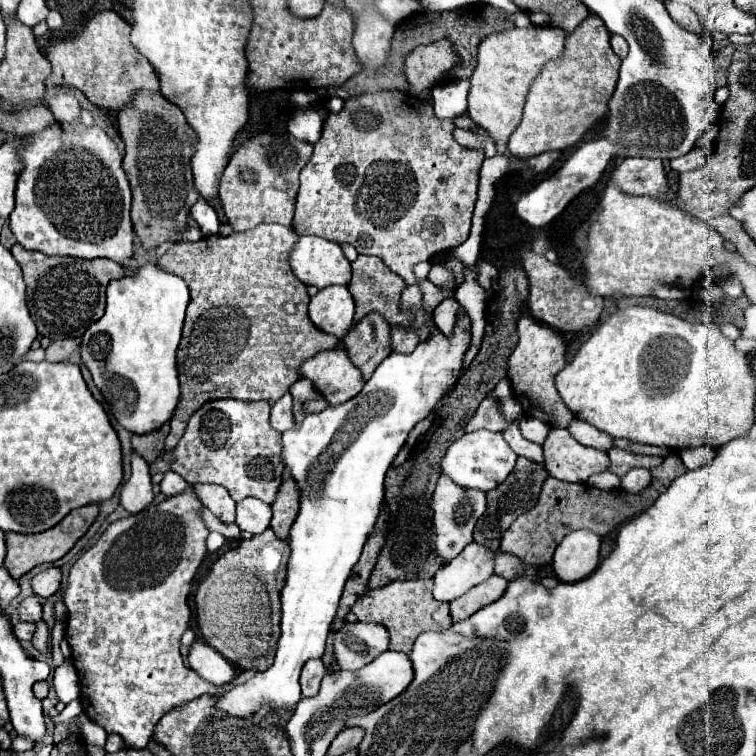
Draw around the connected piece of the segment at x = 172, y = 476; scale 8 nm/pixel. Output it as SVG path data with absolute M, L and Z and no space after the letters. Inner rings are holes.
M167 471L165 477L163 477L163 481L161 481L161 493L167 495L167 497L179 495L179 493L183 493L187 487L189 487L189 483L187 483L181 475L177 475L175 471Z

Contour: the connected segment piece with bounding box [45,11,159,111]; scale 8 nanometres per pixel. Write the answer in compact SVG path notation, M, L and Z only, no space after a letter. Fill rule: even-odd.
M113 11L93 13L83 23L77 35L57 39L47 49L45 57L49 59L53 73L49 75L45 85L73 85L79 91L83 91L93 105L115 111L125 107L137 89L159 91L159 79L149 61L145 61L145 57L131 47L129 31L129 23Z

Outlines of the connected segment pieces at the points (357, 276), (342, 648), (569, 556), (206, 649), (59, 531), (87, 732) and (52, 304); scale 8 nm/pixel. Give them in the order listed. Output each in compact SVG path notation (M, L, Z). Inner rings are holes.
M359 255L351 263L351 269L353 269L353 277L347 287L355 299L355 317L361 319L369 311L381 311L381 315L389 321L389 325L407 327L411 321L411 315L399 311L399 295L405 287L405 281L399 275L395 275L389 267L385 267L385 263L379 257L373 257L373 255Z
M345 621L341 629L335 631L333 641L333 655L339 669L357 671L365 665L369 665L375 657L379 657L383 651L387 651L387 629L379 623L361 623L361 621Z
M577 529L563 537L553 557L555 575L561 581L575 583L589 577L599 565L601 539L589 529Z
M195 641L191 645L187 661L189 661L189 667L201 679L205 679L217 687L231 685L231 681L237 677L237 667L203 641Z
M85 505L81 509L73 509L61 523L51 527L49 531L41 531L37 535L23 535L23 533L5 533L7 541L7 557L5 557L5 569L11 573L13 579L19 579L27 571L31 571L35 565L49 563L61 559L73 545L75 541L89 529L89 525L95 521L99 513L99 505Z
M81 715L81 735L87 743L93 743L93 745L103 745L105 739L107 739L107 733L101 731L101 727L93 721L89 721L87 715Z
M19 243L11 247L11 255L23 269L27 285L27 307L37 325L39 335L55 339L81 339L85 329L95 323L105 309L105 287L111 279L125 275L123 267L111 259L77 259L63 255L45 255L27 251Z

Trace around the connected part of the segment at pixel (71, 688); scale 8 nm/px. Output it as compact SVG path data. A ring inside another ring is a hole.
M65 659L59 667L55 667L53 673L53 687L57 691L57 697L63 703L71 703L79 699L79 679L75 667Z

